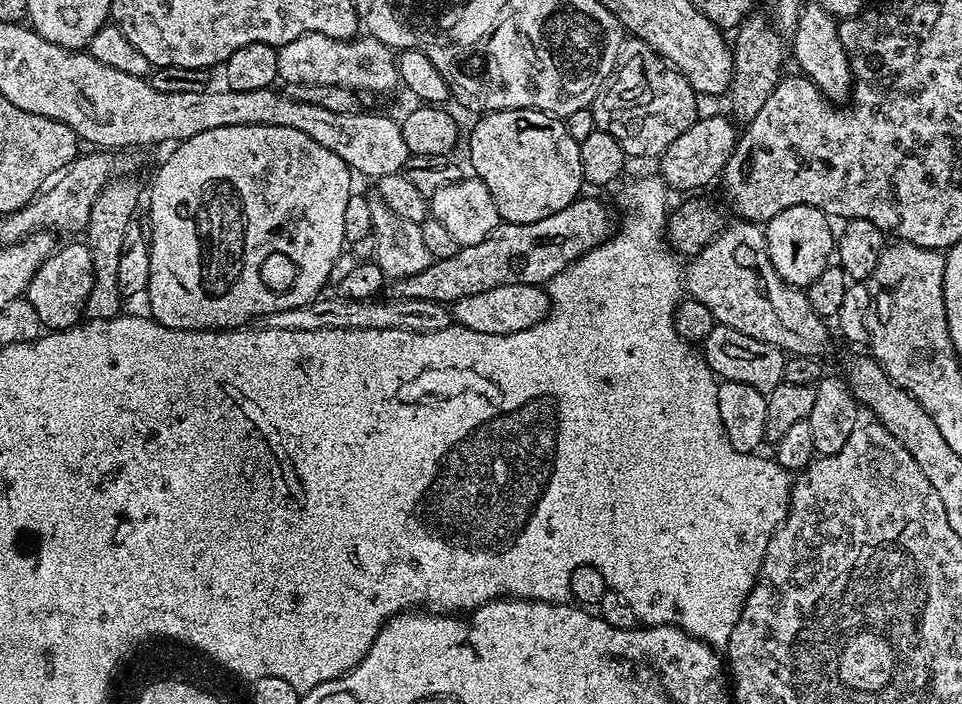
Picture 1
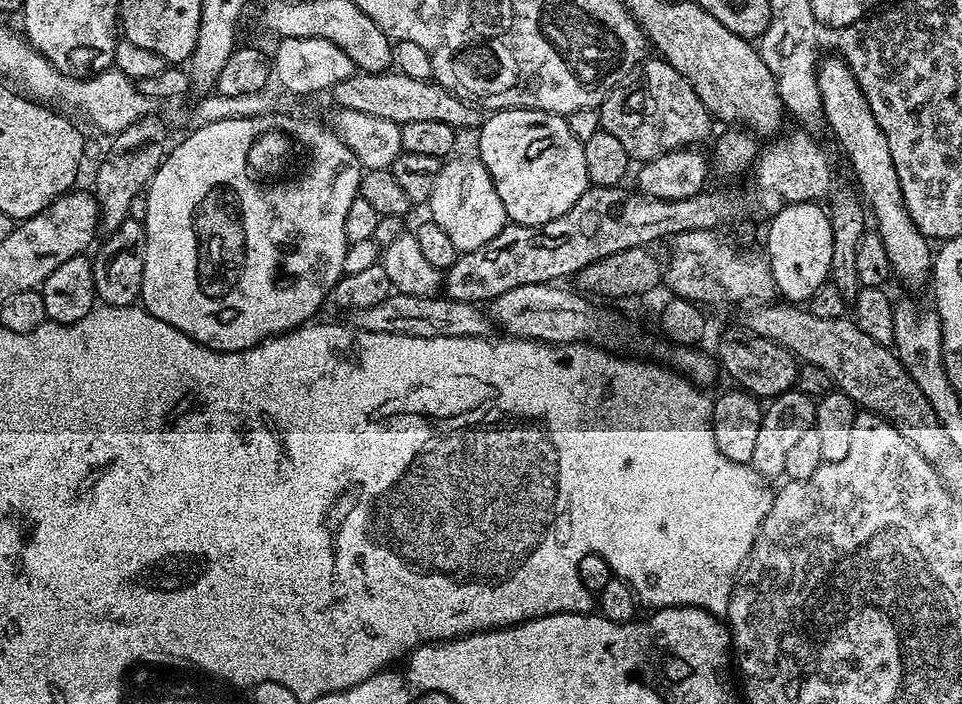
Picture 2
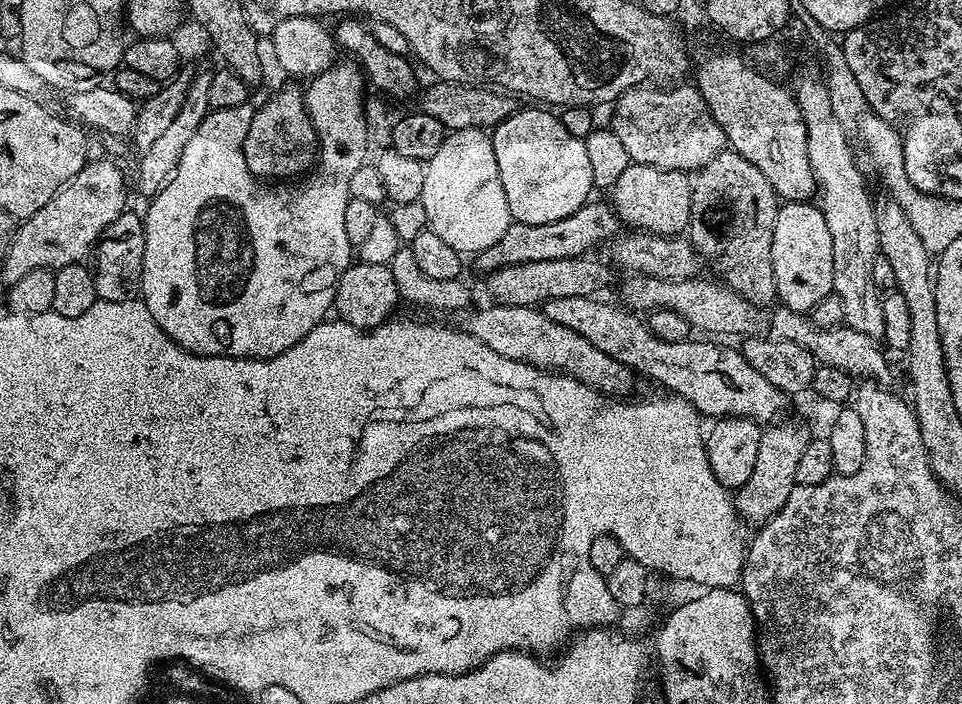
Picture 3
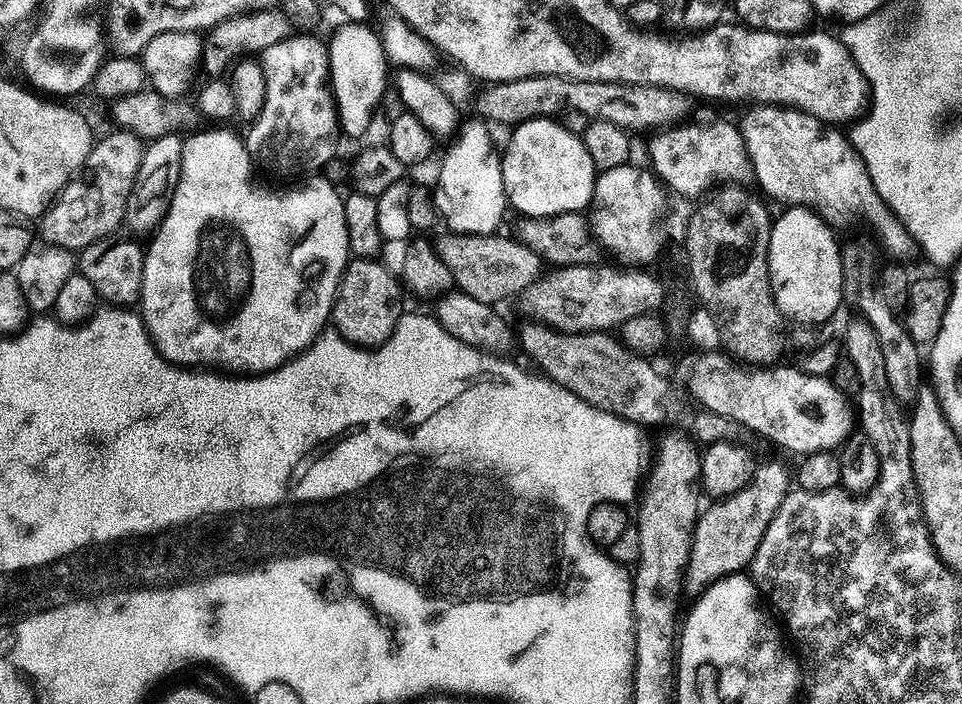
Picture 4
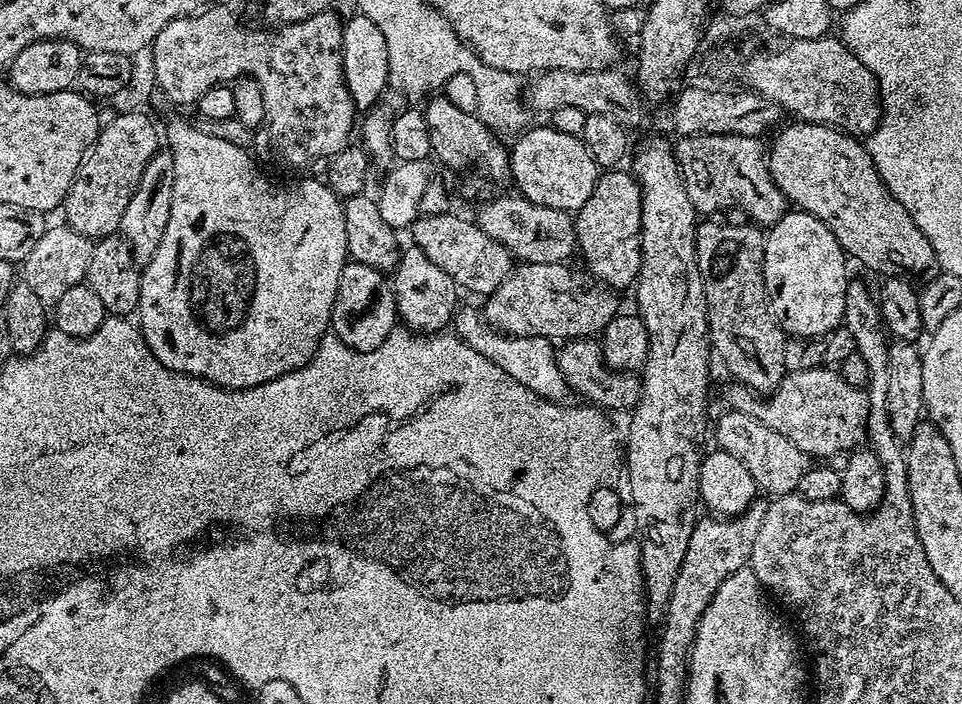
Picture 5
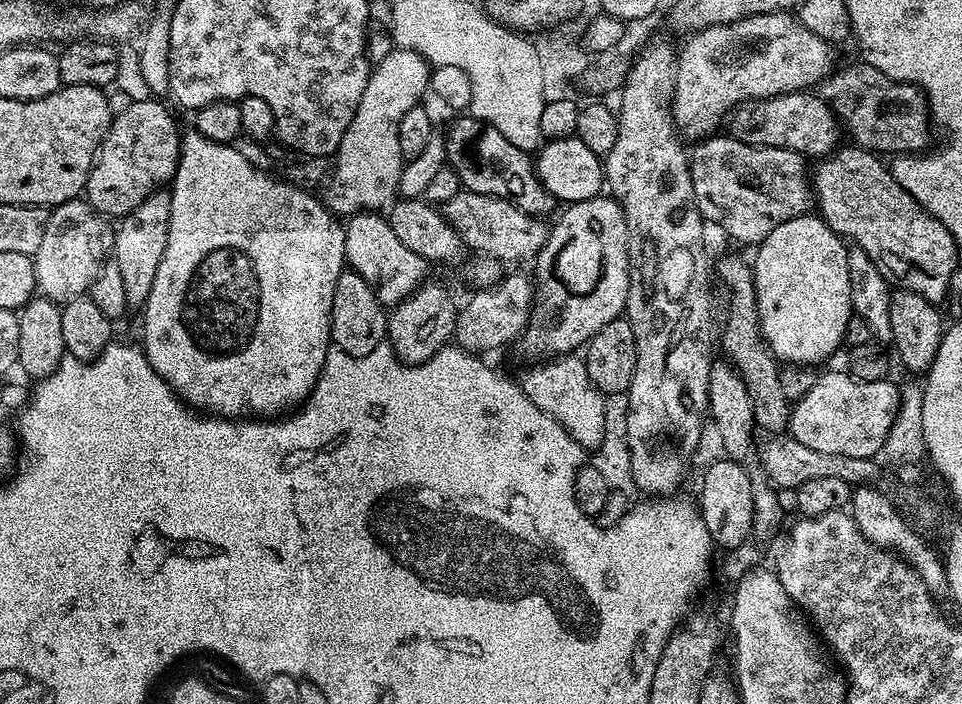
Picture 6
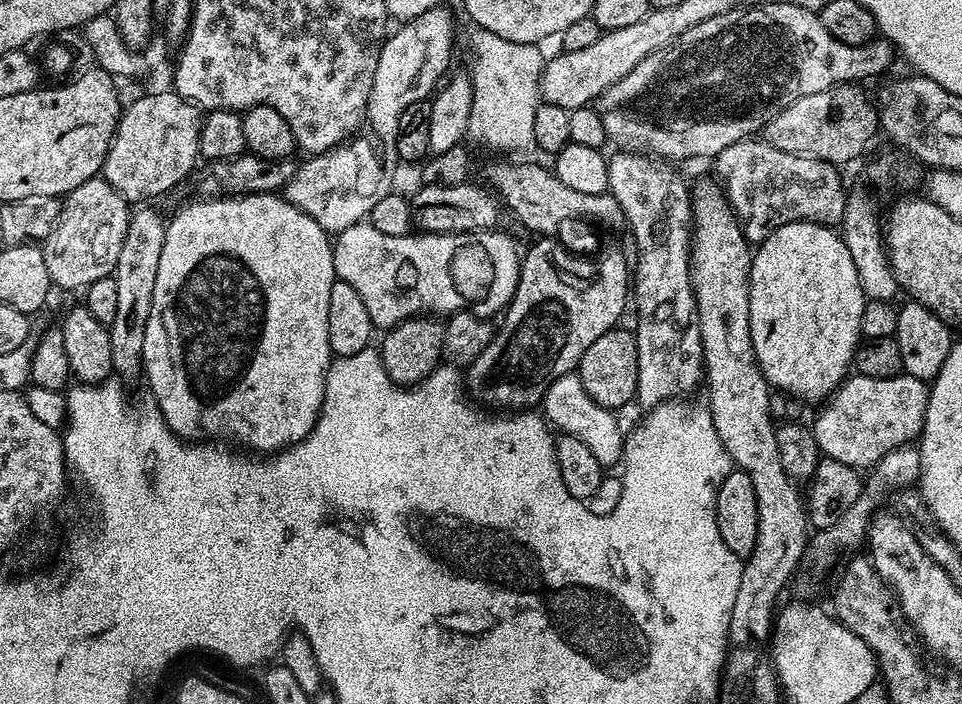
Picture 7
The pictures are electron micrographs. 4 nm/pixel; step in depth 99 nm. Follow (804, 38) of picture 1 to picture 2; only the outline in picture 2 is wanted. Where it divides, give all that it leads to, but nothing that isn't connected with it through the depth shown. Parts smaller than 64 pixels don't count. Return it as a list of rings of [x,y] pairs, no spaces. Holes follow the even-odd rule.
[[[825,55],[816,66],[818,74],[818,94],[822,94],[822,108],[827,131],[836,135],[856,180],[860,183],[860,192],[867,211],[876,219],[874,231],[882,238],[886,246],[886,258],[890,258],[892,275],[904,284],[929,283],[932,274],[934,248],[927,236],[923,236],[904,205],[902,186],[898,182],[898,170],[894,170],[892,147],[888,135],[878,126],[866,102],[866,94],[860,88],[853,65],[843,55]]]

